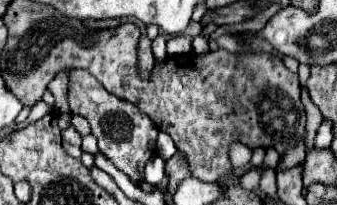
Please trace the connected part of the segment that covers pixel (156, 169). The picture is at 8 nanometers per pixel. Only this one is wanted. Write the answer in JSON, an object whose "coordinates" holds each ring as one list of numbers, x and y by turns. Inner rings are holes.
{"coordinates":[[154,156,148,164,146,164,146,170,144,170,144,180,152,186,158,186,162,176,164,176,164,162,160,160,160,156]]}

